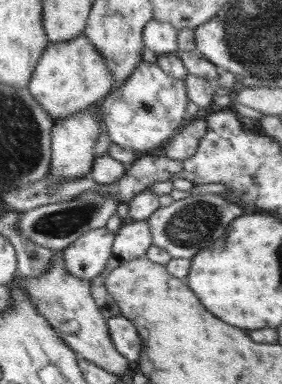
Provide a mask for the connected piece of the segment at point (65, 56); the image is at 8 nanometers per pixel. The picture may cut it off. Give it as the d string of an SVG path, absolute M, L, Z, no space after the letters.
M82 34L70 42L49 42L40 55L27 88L32 98L46 110L50 120L58 122L103 100L111 92L112 83L114 80L106 69L104 58Z

